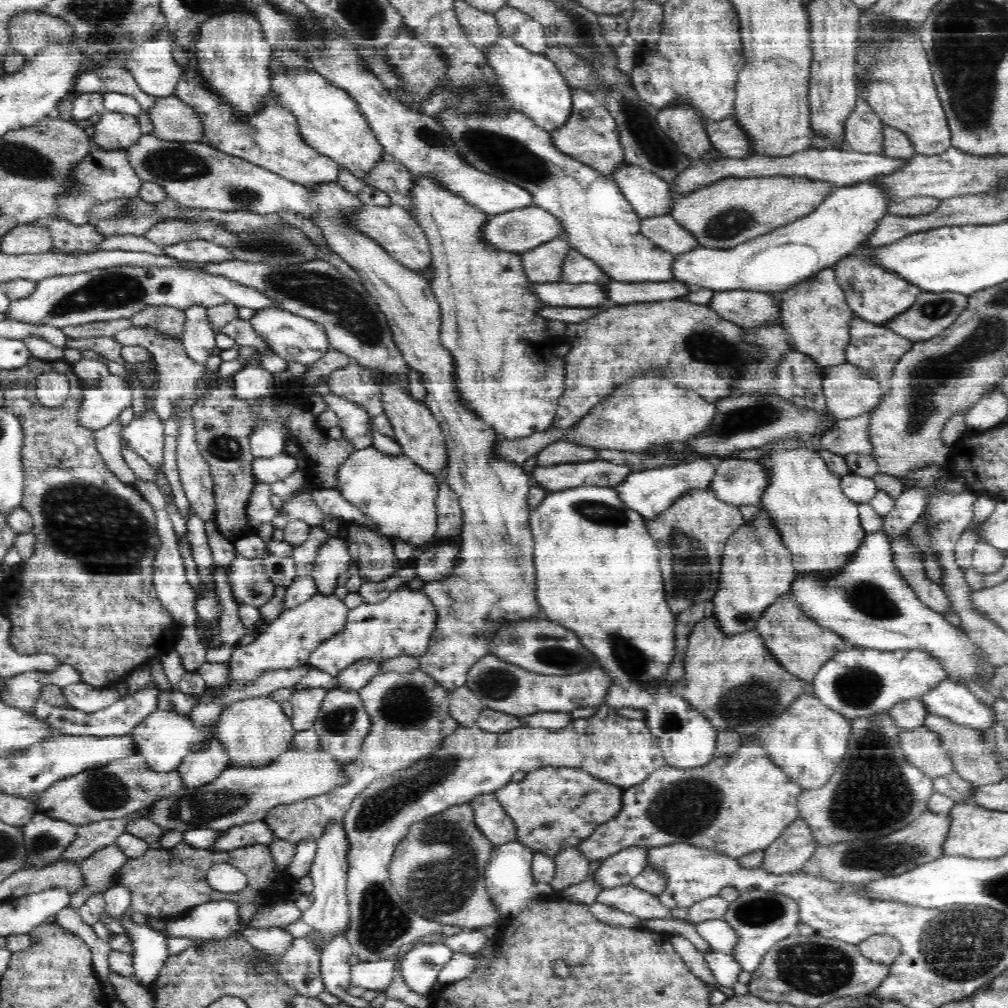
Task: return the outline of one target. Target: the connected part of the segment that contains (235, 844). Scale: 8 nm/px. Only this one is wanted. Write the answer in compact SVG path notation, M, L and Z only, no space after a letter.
M260 820L224 830L224 834L220 834L208 849L213 852L231 852L247 846L269 845L274 838L272 829Z

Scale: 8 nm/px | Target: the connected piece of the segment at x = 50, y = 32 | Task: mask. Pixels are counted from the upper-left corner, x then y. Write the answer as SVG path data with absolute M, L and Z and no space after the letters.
M17 11L9 20L9 46L27 59L44 50L49 43L66 43L73 38L74 26L58 15L44 11Z

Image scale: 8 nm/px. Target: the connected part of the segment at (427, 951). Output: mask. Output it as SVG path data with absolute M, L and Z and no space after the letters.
M440 938L422 940L403 956L401 973L404 982L422 997L433 995L428 988L438 980L452 956L452 949Z

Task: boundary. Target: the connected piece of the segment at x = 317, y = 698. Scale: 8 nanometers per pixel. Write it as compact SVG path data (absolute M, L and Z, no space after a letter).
M317 687L298 693L292 691L287 707L293 729L297 734L303 730L312 729L313 722L318 716L324 697L328 690Z

